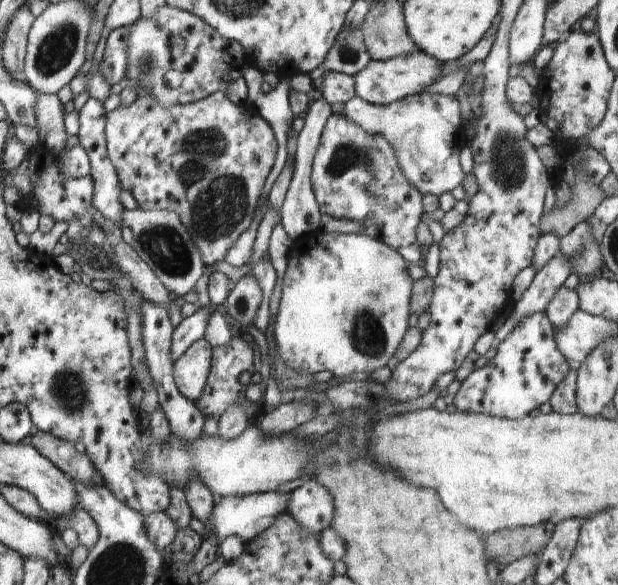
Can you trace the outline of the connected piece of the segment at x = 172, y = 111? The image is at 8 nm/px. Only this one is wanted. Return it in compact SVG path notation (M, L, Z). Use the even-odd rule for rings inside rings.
M219 89L208 95L202 100L185 104L163 107L156 99L151 96L139 96L131 105L117 107L114 111L106 113L106 124L104 129L106 137L106 150L108 158L114 165L115 171L119 176L120 187L126 189L135 198L137 205L143 211L147 210L171 210L174 211L182 224L187 228L188 234L199 248L203 263L211 265L217 261L223 261L235 240L250 226L254 213L258 208L259 197L263 193L265 179L273 167L276 160L277 142L275 134L268 123L255 111L252 106L239 101L234 102Z

